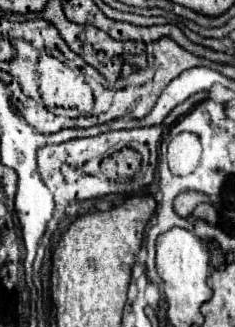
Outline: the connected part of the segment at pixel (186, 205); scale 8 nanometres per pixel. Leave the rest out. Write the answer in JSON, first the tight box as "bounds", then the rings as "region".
{"bounds":[174,191,212,217],"region":[[[182,191],[176,199],[174,199],[174,213],[178,217],[190,217],[194,207],[198,203],[212,203],[208,195],[198,193],[198,191]]]}

